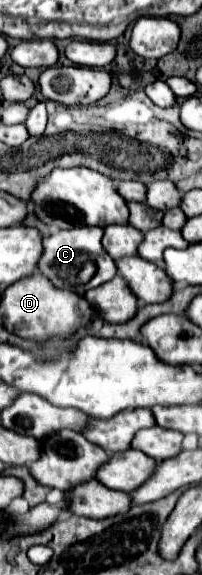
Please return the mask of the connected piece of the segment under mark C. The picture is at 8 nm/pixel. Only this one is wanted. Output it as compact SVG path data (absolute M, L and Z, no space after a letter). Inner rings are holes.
M79 226L79 228L71 228L71 230L61 230L61 232L55 232L47 238L43 238L45 252L39 262L39 272L45 278L49 278L57 288L65 288L75 294L85 294L87 290L109 282L111 278L115 278L117 268L115 268L115 262L111 260L111 256L105 252L101 238L103 238L103 228L99 228L99 226ZM87 264L95 266L91 276L87 276L83 272Z

